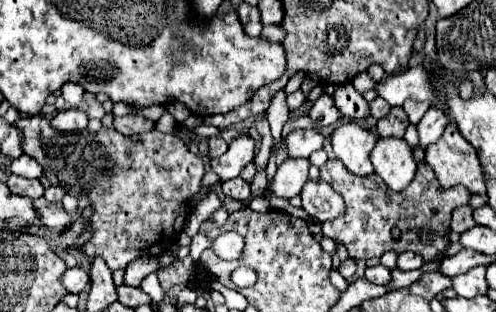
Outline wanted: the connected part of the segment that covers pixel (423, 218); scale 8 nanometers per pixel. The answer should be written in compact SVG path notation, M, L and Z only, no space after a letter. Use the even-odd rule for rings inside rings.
M327 160L321 166L321 180L331 184L331 188L335 188L335 192L339 192L347 204L347 212L343 216L321 224L321 234L341 242L353 260L381 258L389 250L397 254L411 250L419 252L425 264L439 262L451 244L451 212L457 206L469 204L471 200L471 192L463 186L443 188L437 182L431 166L427 166L425 162L417 164L415 178L403 192L391 192L391 188L387 188L387 184L383 184L377 174L355 176L347 172L347 168L343 168L343 162L339 160ZM393 226L401 230L401 240L391 238Z

